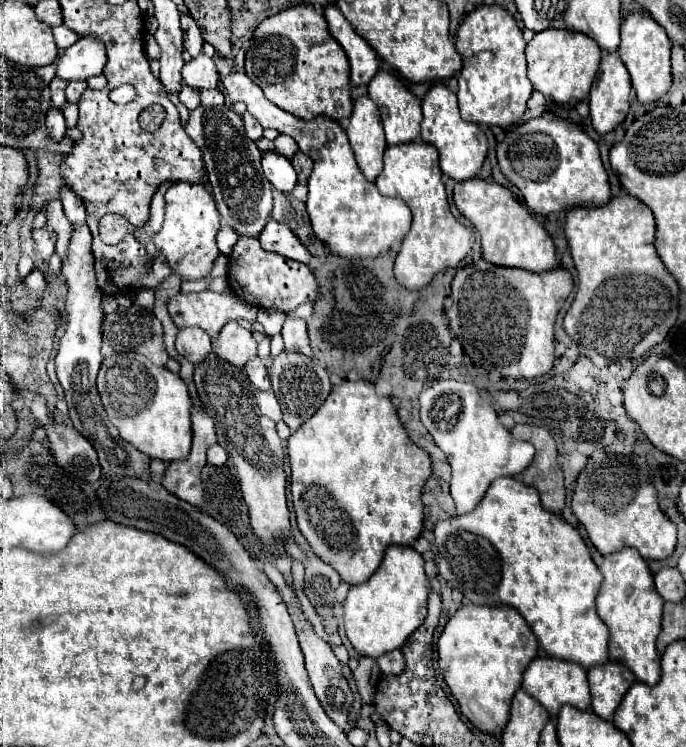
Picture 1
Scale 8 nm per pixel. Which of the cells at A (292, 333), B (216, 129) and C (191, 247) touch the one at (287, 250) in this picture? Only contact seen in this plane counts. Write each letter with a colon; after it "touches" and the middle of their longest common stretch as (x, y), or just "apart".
A: apart
B: touches (263, 228)
C: apart

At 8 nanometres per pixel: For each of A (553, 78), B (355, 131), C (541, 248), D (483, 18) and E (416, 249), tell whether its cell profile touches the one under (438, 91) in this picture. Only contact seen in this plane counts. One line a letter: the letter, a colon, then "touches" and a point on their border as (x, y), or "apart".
A: apart
B: apart
C: touches (467, 179)
D: touches (463, 118)
E: touches (438, 156)

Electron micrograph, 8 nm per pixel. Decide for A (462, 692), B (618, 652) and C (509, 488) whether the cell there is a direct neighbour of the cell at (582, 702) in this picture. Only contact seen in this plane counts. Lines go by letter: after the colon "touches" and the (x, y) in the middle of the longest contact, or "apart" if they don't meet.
A: touches (525, 669)
B: apart
C: touches (565, 661)

